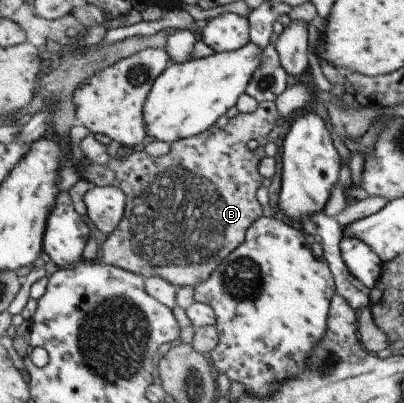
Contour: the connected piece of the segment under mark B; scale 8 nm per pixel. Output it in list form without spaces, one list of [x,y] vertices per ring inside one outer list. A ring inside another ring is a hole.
[[[261,102],[257,111],[250,114],[239,113],[234,118],[229,119],[229,122],[224,128],[217,126],[210,127],[202,134],[196,135],[193,138],[182,138],[179,141],[171,144],[171,151],[165,156],[149,156],[141,149],[133,150],[131,153],[122,157],[117,155],[114,159],[105,165],[91,165],[87,168],[87,173],[83,173],[82,177],[87,177],[91,183],[100,183],[101,185],[115,185],[121,188],[125,195],[127,195],[126,214],[119,227],[104,241],[102,245],[102,258],[106,264],[111,264],[132,272],[137,275],[142,275],[145,278],[152,278],[155,276],[162,277],[178,287],[189,286],[195,288],[200,283],[206,282],[211,274],[221,265],[224,259],[233,254],[239,246],[246,241],[247,230],[254,225],[255,221],[263,217],[263,205],[257,199],[257,191],[263,185],[263,176],[260,172],[260,163],[266,156],[265,146],[268,143],[267,134],[273,131],[277,119],[281,116],[276,102]],[[251,139],[259,142],[257,149],[251,151],[249,149],[249,141]]]

